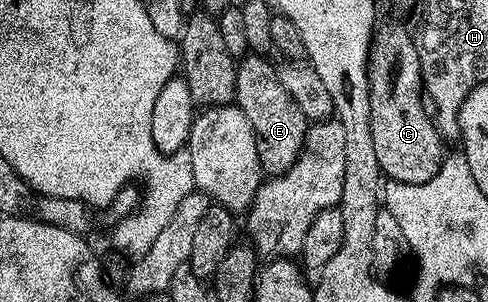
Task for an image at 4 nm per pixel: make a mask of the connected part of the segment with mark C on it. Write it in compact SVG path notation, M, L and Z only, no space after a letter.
M397 20L376 26L367 76L371 78L371 128L377 165L392 183L421 185L429 181L443 164L445 140L425 102L416 40Z

